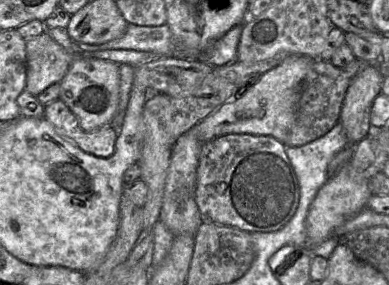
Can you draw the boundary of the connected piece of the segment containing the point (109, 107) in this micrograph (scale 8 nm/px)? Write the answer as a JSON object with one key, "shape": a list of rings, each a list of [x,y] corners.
{"shape":[[[52,28],[47,31],[73,56],[73,62],[60,82],[59,98],[75,114],[83,130],[93,131],[110,125],[119,101],[119,64],[82,56],[82,49],[70,38],[65,28]]]}

